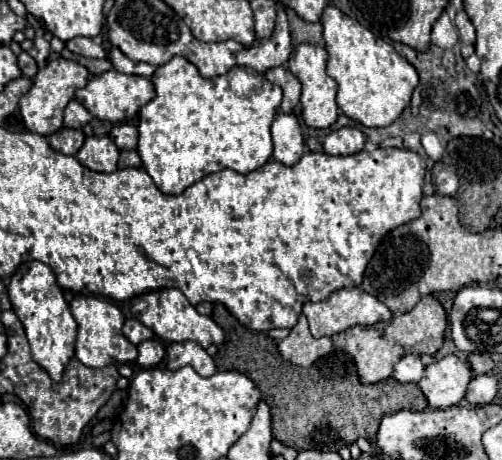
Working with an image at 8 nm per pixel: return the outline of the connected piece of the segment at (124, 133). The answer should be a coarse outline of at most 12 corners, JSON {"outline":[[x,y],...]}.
{"outline":[[128,123],[114,125],[108,135],[118,149],[134,149],[138,131]]}

